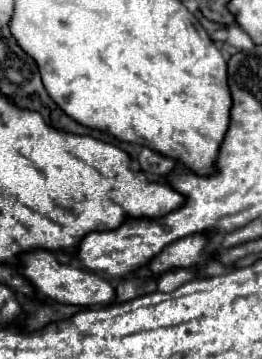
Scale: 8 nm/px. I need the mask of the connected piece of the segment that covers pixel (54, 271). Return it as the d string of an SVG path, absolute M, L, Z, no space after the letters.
M48 250L28 252L28 254L20 256L20 262L22 262L22 272L30 278L34 288L54 302L76 304L76 306L96 306L96 304L106 306L114 300L114 288L106 280L102 280L100 276L96 276L88 270L60 262L60 258Z

